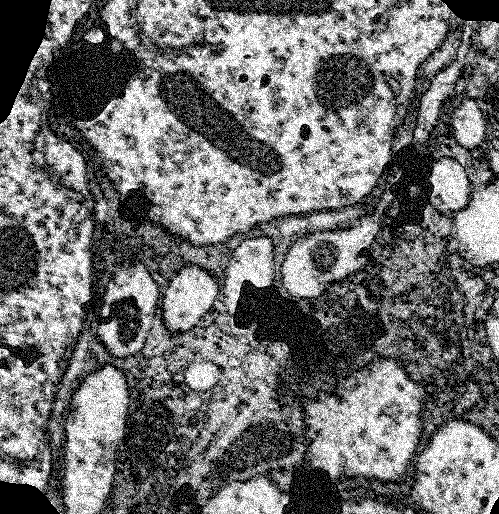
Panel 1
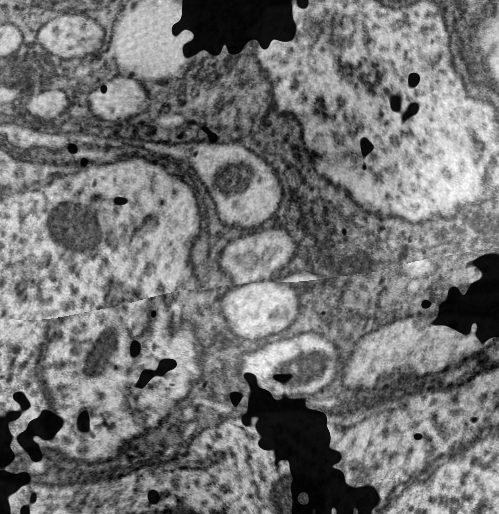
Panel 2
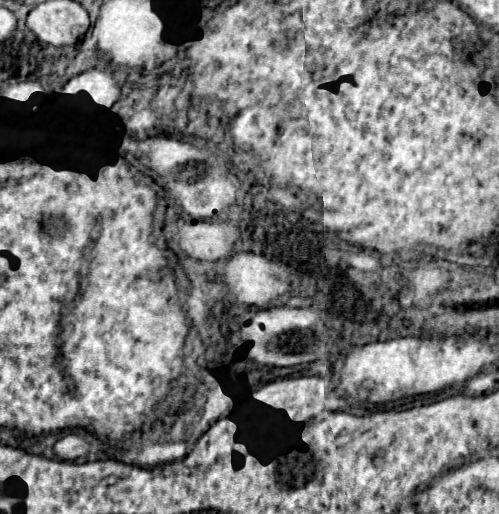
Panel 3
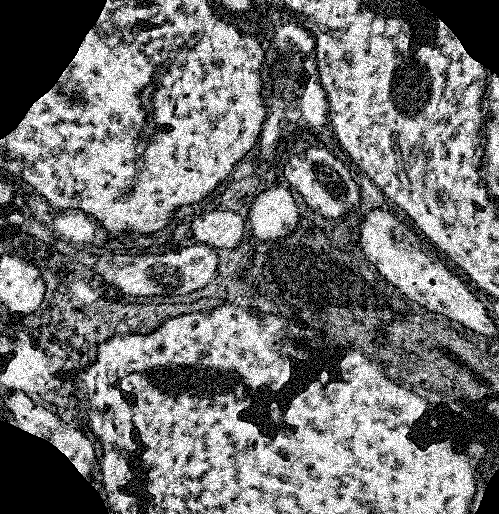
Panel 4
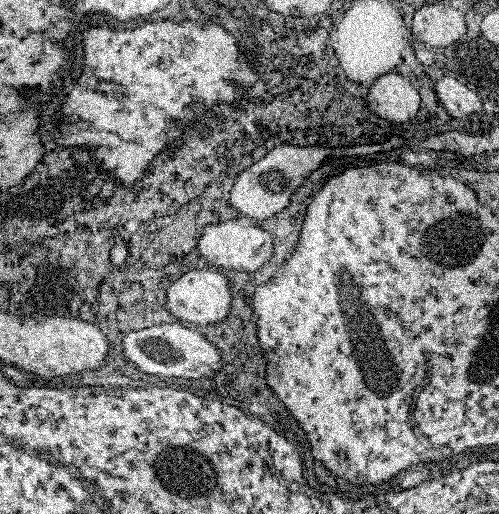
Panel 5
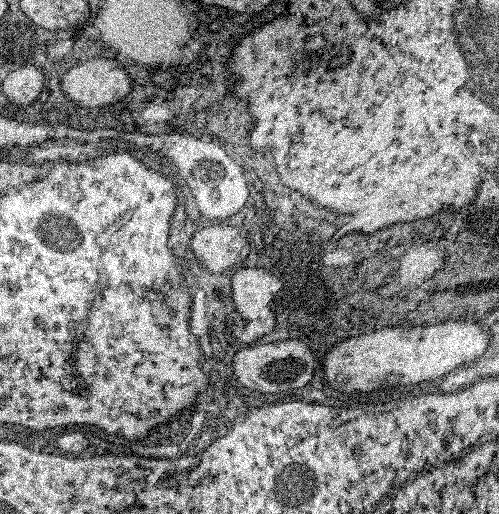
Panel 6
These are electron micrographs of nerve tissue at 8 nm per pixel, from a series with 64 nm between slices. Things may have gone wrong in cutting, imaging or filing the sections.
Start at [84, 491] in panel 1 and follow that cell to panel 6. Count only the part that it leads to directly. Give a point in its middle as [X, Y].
[404, 356]

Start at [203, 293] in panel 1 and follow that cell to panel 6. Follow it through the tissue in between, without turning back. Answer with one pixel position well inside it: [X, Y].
[257, 296]

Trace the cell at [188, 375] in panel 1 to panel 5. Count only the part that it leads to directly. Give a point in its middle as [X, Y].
[119, 255]

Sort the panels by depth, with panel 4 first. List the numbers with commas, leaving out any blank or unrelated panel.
4, 3, 6, 2, 5, 1

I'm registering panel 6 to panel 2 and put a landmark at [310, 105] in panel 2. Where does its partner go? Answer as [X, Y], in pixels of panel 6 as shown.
[296, 126]

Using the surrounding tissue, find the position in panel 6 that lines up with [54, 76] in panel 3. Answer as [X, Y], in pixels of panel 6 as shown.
[50, 64]

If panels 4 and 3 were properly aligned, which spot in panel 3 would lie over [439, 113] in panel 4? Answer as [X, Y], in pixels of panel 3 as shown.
[328, 472]

